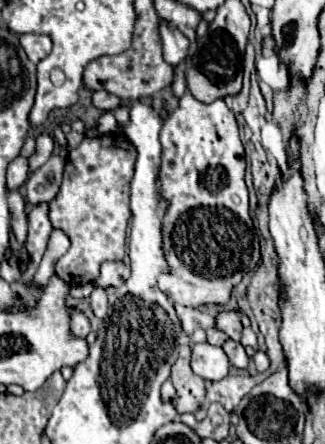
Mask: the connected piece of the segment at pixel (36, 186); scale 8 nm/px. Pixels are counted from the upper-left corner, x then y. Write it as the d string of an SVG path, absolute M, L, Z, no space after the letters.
M52 154L44 166L30 172L26 182L26 190L28 190L26 200L30 204L38 204L38 202L50 202L52 198L56 198L60 190L62 174L64 174L64 158L60 158L58 154Z

